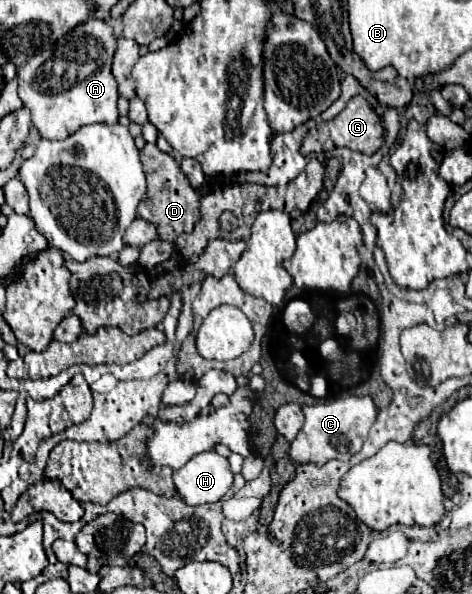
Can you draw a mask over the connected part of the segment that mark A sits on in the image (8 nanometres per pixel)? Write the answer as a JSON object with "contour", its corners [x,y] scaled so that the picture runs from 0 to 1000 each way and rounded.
{"contour":[[[195,30],[195,34],[161,44],[161,51],[148,51],[144,57],[136,57],[136,64],[127,64],[127,71],[119,71],[119,77],[110,77],[106,84],[72,91],[38,118],[42,168],[51,172],[51,182],[64,185],[68,209],[81,215],[89,232],[136,236],[182,209],[229,209],[229,212],[237,212],[250,205],[250,185],[246,185],[250,138],[233,121],[242,88],[246,88],[246,61],[242,61],[237,44],[225,34]]]}

